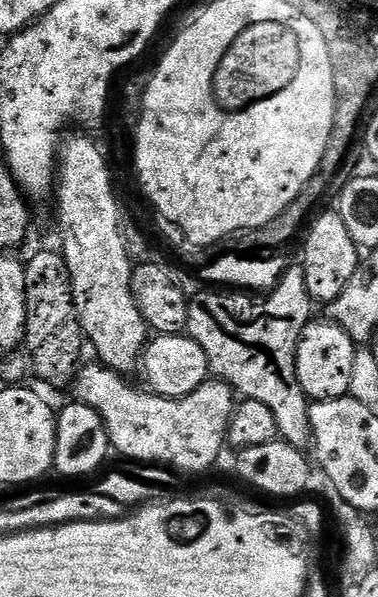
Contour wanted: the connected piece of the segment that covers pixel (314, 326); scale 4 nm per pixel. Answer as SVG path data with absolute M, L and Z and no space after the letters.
M319 317L311 321L304 329L304 333L298 342L296 349L296 377L300 381L300 389L304 389L307 399L311 401L321 401L324 399L345 399L350 394L352 385L352 369L356 362L359 348L352 337L340 329L340 325L327 321Z

